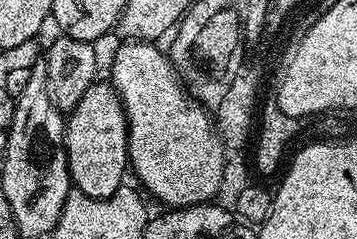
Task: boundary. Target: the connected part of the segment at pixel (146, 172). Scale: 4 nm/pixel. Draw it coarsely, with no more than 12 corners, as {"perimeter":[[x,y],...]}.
{"perimeter":[[125,40],[128,163],[164,207],[211,202],[224,143],[169,54]]}

